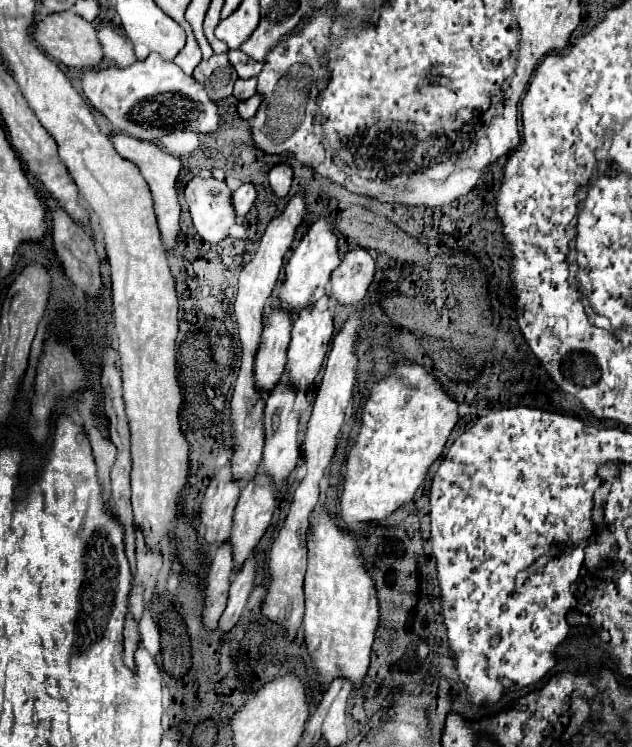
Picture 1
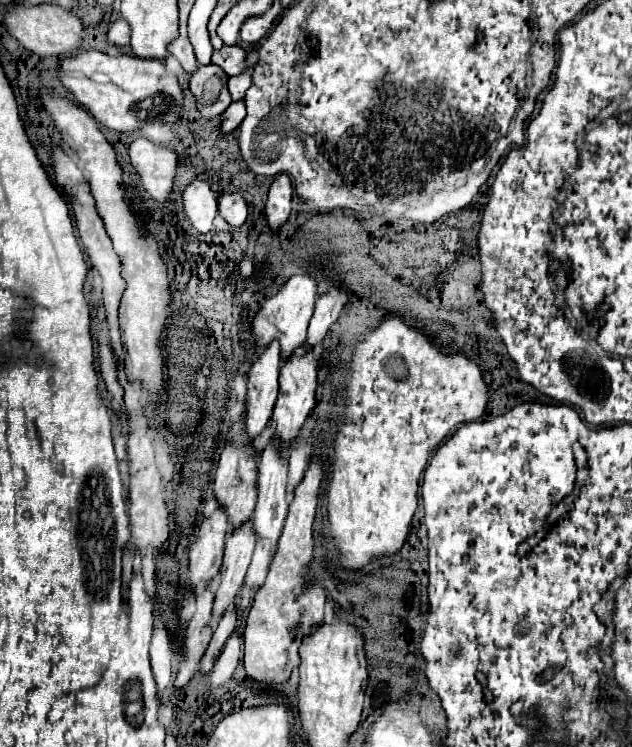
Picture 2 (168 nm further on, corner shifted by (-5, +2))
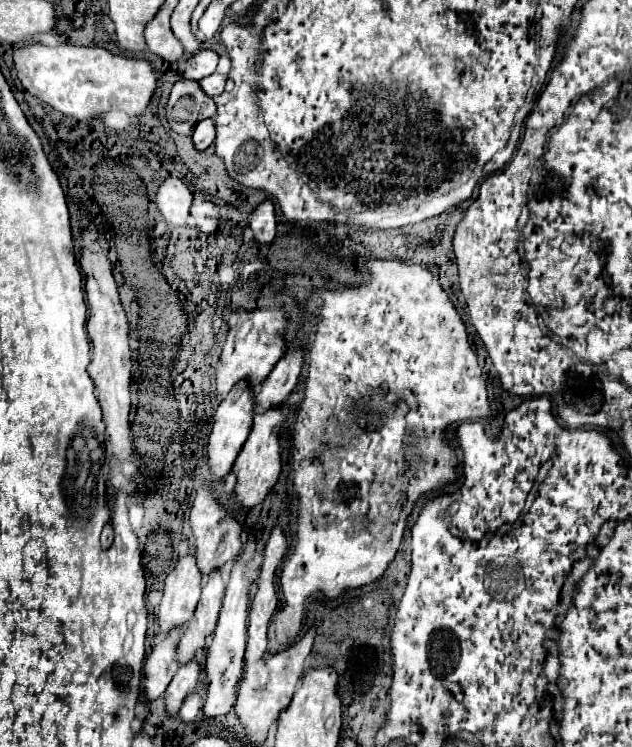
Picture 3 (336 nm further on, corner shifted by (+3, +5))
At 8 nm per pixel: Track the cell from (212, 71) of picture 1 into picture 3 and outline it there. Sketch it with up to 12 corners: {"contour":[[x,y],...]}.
{"contour":[[181,77],[167,103],[173,131],[191,135],[217,111],[199,81]]}

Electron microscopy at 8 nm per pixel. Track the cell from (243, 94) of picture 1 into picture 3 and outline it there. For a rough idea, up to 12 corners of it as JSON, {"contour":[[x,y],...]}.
{"contour":[[219,73],[201,79],[201,87],[209,97],[221,95],[227,75]]}

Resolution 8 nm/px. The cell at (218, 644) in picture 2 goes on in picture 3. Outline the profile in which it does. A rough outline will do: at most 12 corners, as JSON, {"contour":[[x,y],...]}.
{"contour":[[197,655],[181,665],[165,691],[167,713],[175,715],[199,683],[203,665]]}

